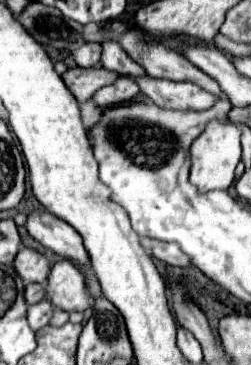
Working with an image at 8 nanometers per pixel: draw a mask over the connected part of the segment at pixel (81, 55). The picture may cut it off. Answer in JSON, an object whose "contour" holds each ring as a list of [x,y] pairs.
{"contour":[[[86,42],[80,48],[72,50],[72,58],[80,68],[94,68],[100,62],[100,44]]]}

